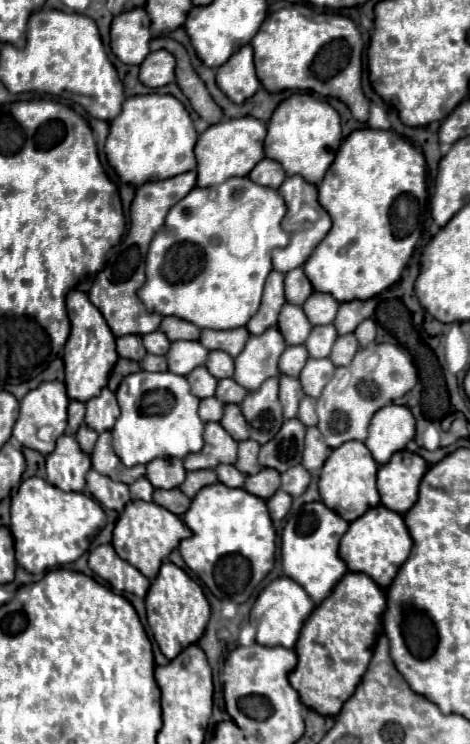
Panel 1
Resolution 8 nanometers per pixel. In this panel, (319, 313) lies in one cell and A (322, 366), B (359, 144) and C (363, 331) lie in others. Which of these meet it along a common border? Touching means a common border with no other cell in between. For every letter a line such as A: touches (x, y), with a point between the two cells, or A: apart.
A: apart
B: touches (328, 293)
C: apart

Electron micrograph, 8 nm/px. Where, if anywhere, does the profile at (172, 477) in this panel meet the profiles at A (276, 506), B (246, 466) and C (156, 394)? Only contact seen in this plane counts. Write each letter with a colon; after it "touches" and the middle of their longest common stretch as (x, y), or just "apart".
A: apart
B: apart
C: touches (164, 458)

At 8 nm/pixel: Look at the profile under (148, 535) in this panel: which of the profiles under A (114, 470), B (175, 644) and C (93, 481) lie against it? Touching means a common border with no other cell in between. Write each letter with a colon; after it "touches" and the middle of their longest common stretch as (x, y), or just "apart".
A: apart
B: touches (159, 569)
C: touches (124, 506)

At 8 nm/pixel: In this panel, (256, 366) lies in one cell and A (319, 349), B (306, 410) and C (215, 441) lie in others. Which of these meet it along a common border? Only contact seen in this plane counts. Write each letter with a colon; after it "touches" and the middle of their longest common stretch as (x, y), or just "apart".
A: apart
B: apart
C: apart

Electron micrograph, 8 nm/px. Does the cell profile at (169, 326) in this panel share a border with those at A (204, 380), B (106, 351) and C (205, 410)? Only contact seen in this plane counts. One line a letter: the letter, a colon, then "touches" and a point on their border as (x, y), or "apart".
A: apart
B: apart
C: apart

